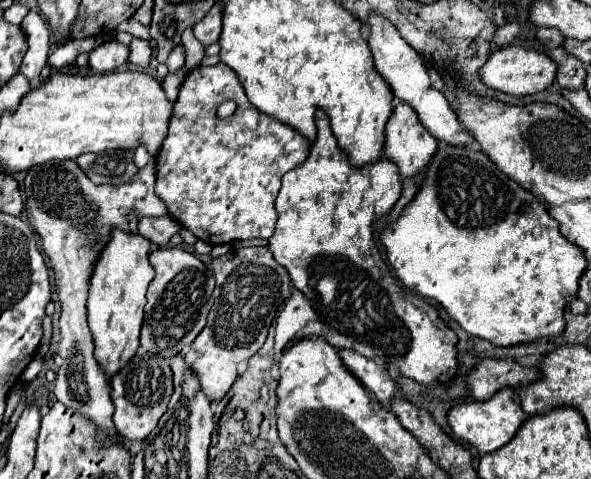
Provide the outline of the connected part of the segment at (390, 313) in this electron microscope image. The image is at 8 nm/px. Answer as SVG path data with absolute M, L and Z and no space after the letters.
M397 104L385 128L385 154L391 162L383 158L381 162L363 168L351 168L347 154L335 144L337 140L329 128L329 118L323 110L317 110L315 122L317 142L313 144L309 158L283 176L283 186L275 200L275 210L279 212L279 218L275 232L269 238L269 250L273 258L283 268L287 268L293 286L313 302L313 308L323 324L333 326L343 336L369 346L381 360L389 358L389 364L397 366L399 374L405 378L411 378L427 388L443 382L443 376L445 382L449 382L457 374L457 334L445 326L445 322L439 318L437 310L431 304L397 286L397 280L393 280L387 264L381 260L381 254L373 242L373 222L389 214L399 200L401 178L413 178L415 174L425 170L429 158L437 150L437 140L425 130L425 126L417 118L417 112L411 106Z

